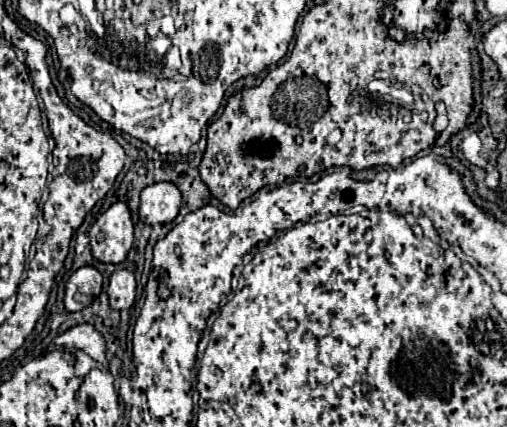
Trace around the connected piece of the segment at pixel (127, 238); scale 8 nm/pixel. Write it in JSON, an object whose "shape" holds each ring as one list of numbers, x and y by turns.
{"shape":[[124,201,106,209,90,229,92,255,102,263,122,263,134,243,134,223]]}

